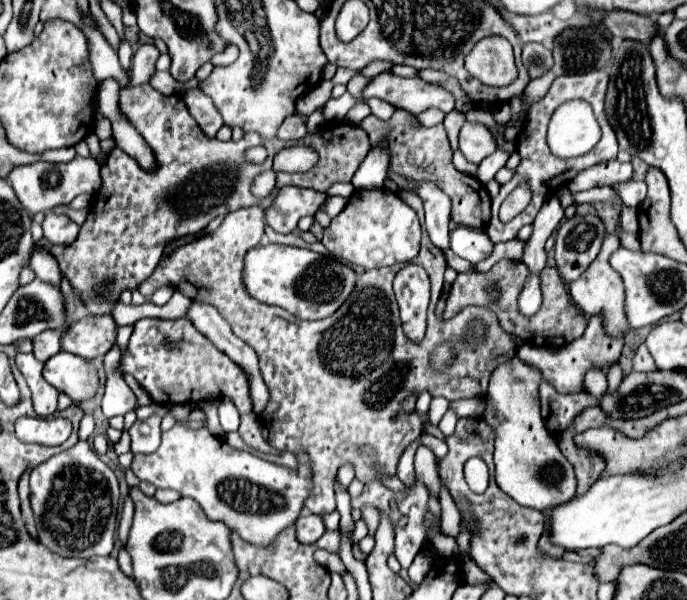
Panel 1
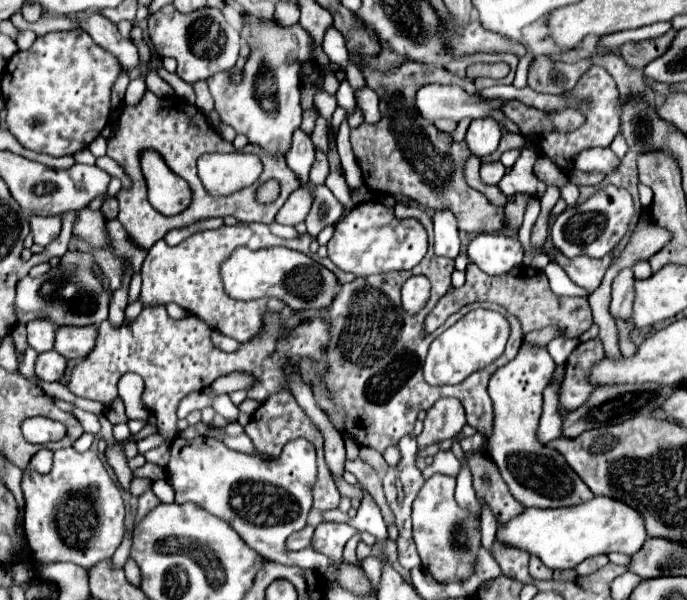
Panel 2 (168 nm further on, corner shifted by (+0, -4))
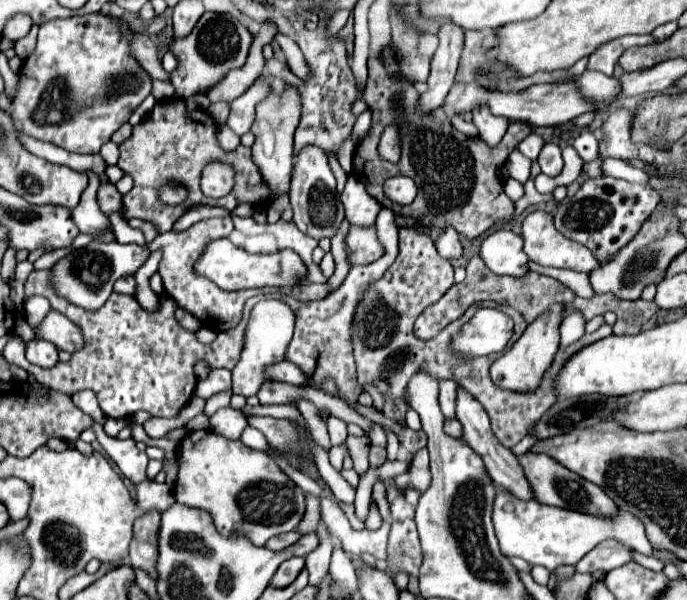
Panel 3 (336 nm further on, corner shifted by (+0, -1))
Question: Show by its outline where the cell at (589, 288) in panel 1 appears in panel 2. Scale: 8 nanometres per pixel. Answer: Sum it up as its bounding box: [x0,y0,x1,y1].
[552,250,612,292]

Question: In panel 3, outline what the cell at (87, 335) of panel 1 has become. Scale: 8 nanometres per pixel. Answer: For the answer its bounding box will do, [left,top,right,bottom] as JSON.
[36,311,84,353]

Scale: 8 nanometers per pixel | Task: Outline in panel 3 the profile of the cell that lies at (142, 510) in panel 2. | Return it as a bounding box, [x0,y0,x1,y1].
[128,511,160,579]

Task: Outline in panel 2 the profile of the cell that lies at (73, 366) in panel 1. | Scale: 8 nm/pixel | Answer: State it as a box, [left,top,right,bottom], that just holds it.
[36,350,66,382]

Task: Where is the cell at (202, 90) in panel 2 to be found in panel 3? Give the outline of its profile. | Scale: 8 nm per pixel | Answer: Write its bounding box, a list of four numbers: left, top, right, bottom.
[208,23,278,101]

